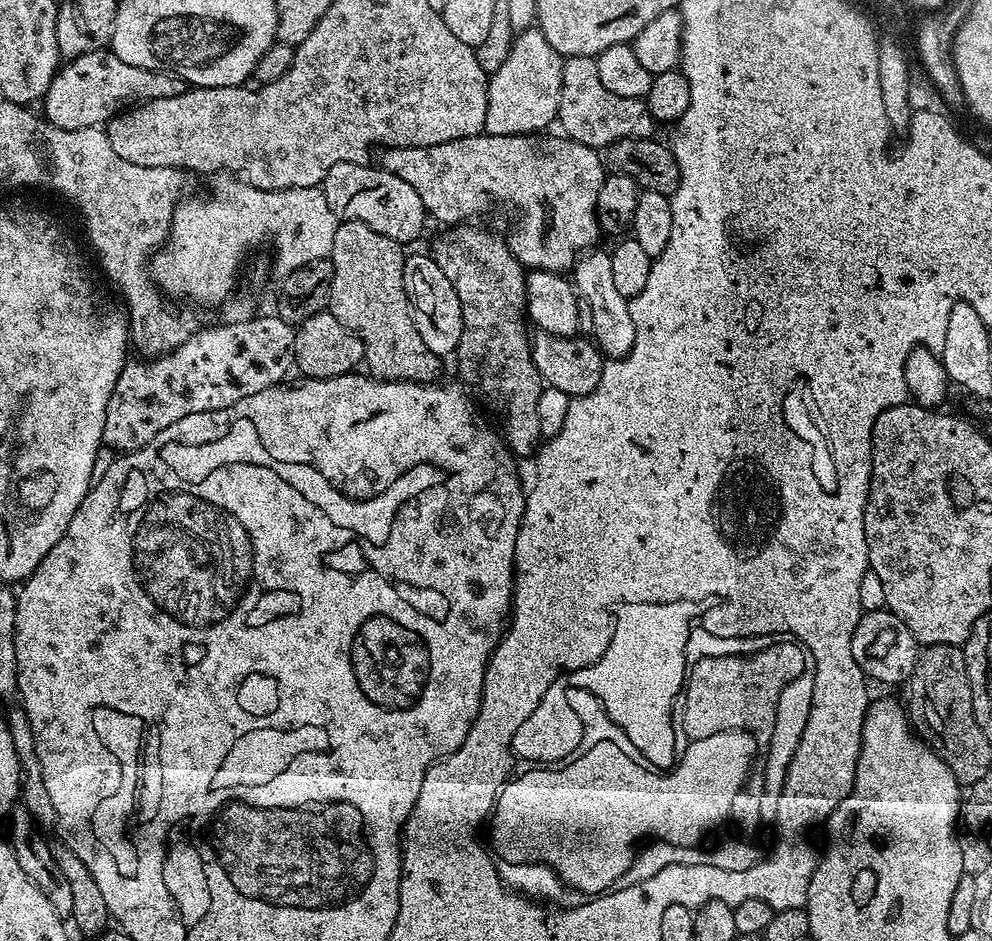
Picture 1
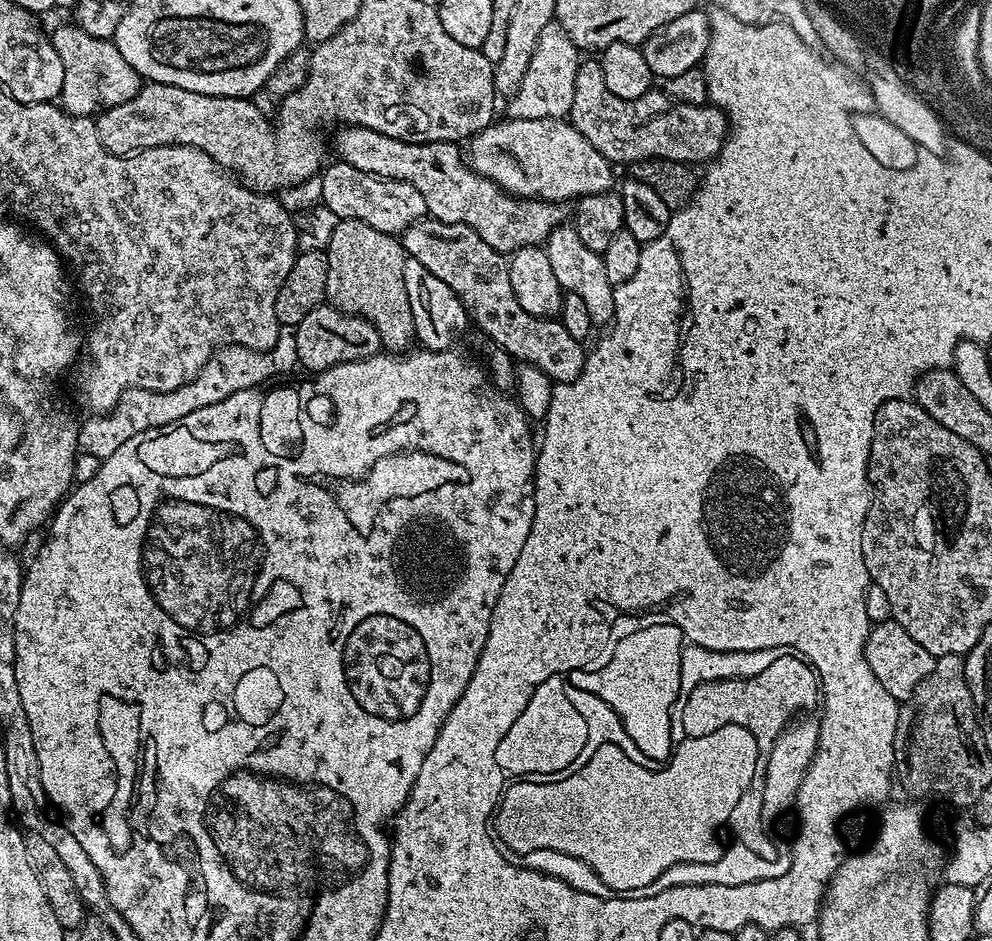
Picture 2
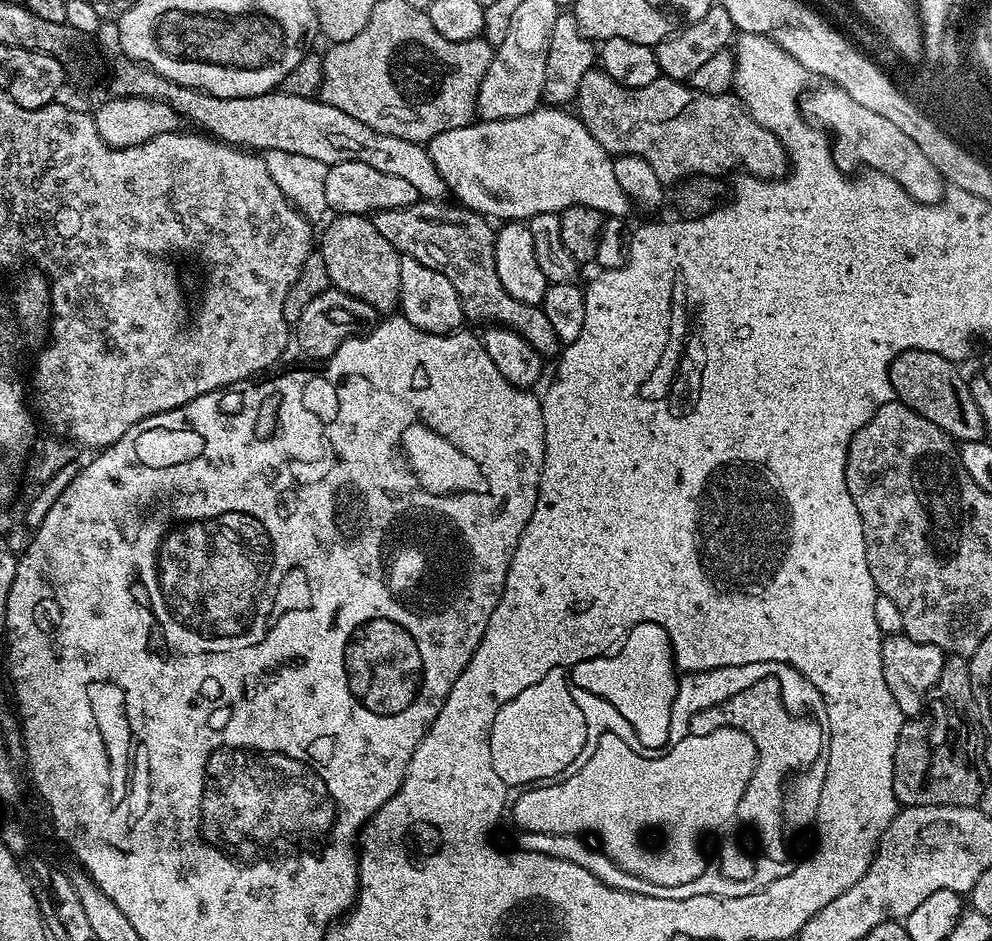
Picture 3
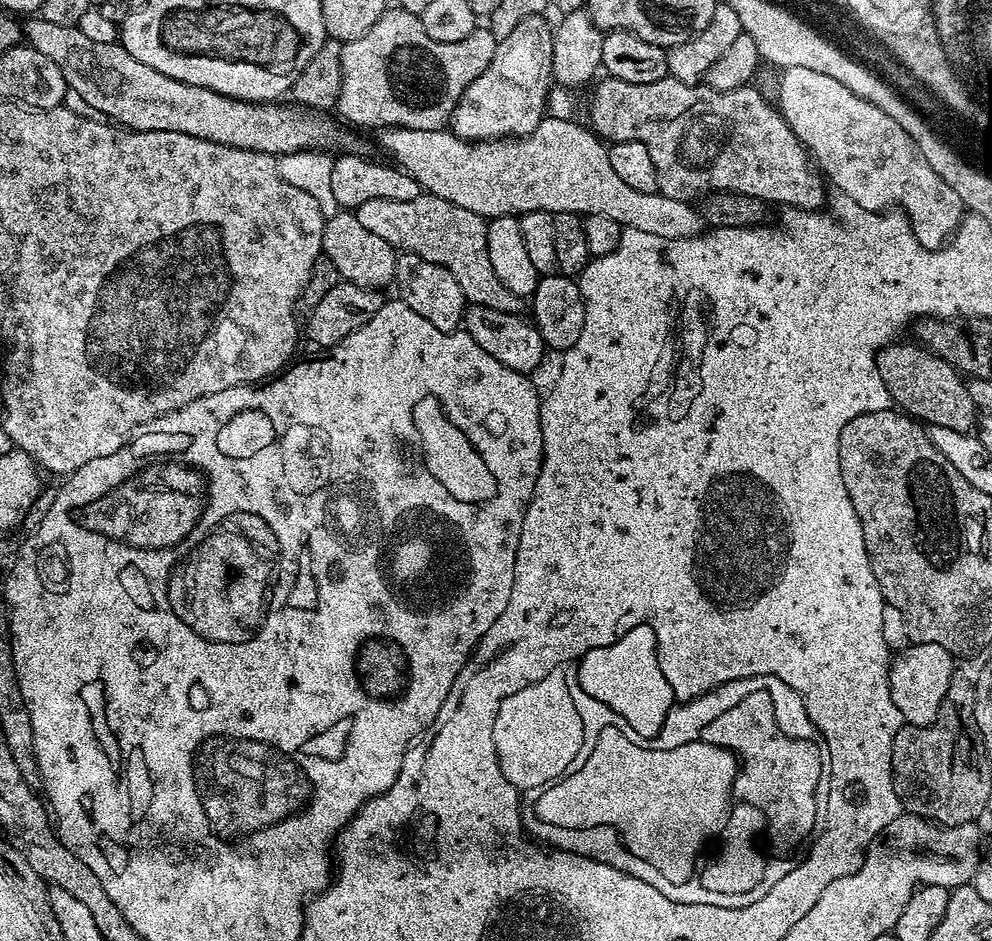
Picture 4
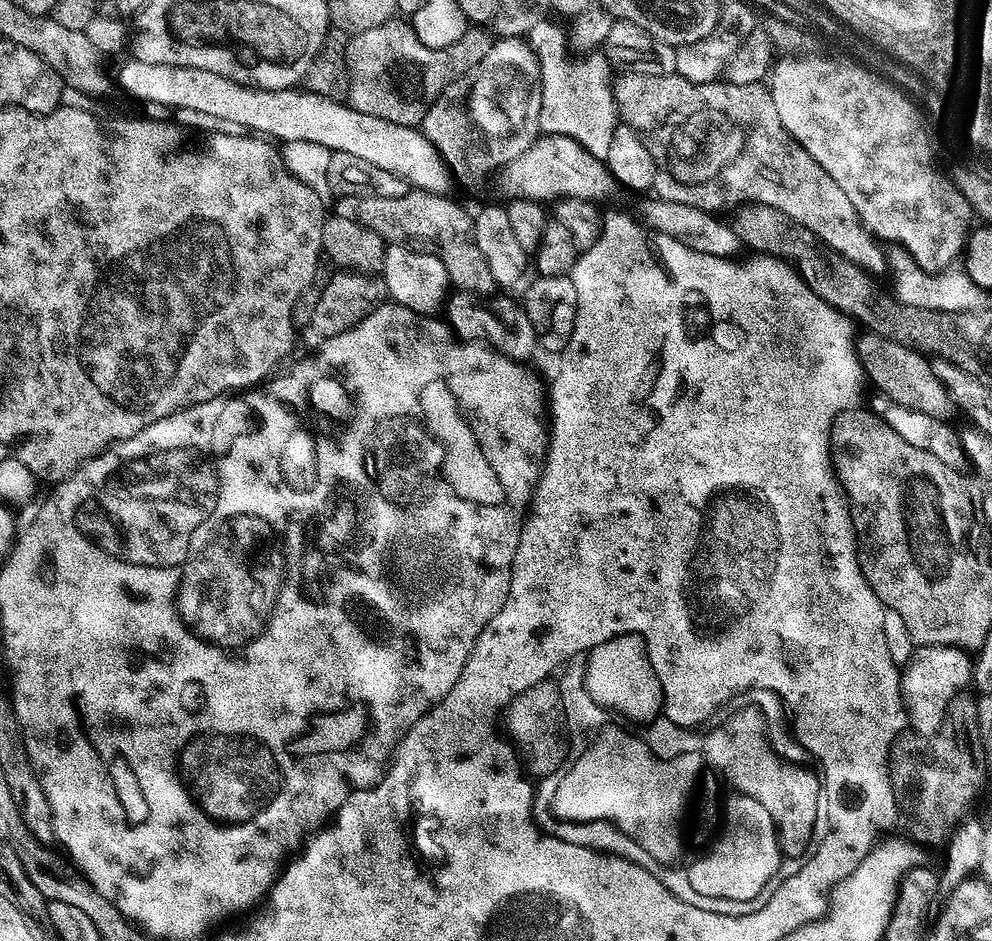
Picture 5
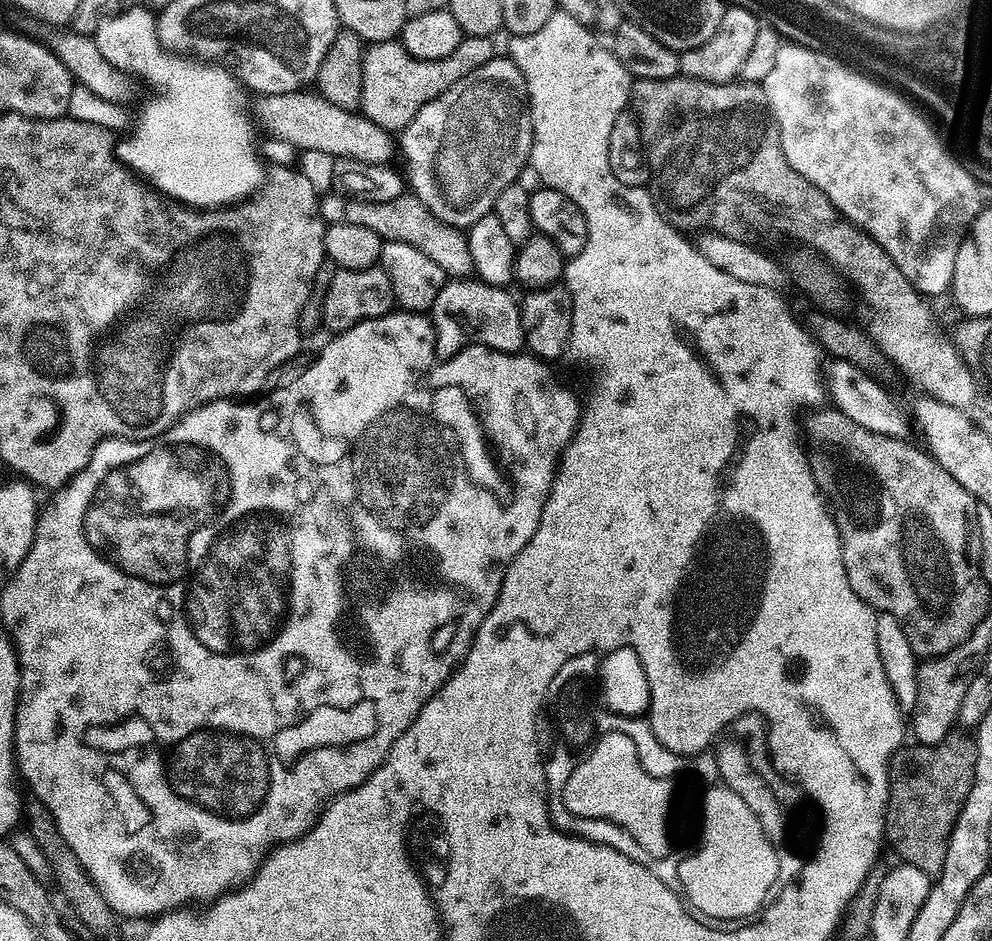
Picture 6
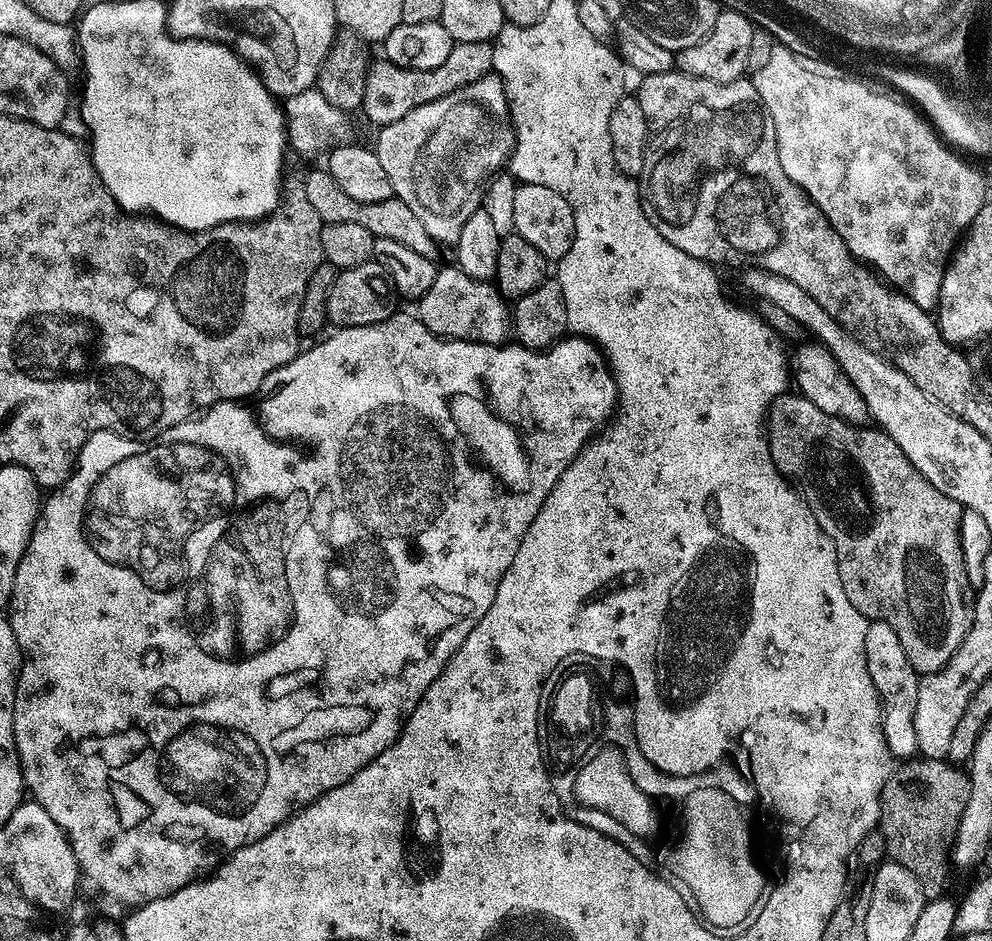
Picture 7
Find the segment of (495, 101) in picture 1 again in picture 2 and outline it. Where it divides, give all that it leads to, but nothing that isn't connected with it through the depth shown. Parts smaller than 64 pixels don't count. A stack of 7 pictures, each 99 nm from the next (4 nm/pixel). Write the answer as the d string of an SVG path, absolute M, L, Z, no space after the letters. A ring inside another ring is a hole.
M558 23L547 24L542 29L542 34L538 38L538 46L530 58L530 66L526 66L526 74L522 78L518 90L514 95L507 97L507 115L513 120L517 120L518 118L565 119L569 115L571 104L574 102L574 82L578 78L578 70L581 63L581 49L576 47L576 43L570 38L570 34L566 34L566 30L562 30L562 26Z

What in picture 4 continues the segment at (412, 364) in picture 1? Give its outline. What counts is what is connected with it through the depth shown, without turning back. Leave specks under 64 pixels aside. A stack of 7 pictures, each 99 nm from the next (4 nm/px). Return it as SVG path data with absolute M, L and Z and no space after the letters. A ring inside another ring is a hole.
M340 210L336 215L325 219L322 234L322 255L330 258L336 267L336 275L341 281L373 290L384 290L396 279L397 249L386 238L378 238L371 230L366 230L358 222L355 214Z

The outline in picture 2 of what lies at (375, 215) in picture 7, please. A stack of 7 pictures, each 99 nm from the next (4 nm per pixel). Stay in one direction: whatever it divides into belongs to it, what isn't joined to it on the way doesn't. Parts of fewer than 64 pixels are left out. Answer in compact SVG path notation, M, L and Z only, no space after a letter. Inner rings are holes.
M425 218L416 224L411 224L405 230L402 234L402 243L405 253L411 259L422 262L422 266L426 266L430 274L442 278L442 282L446 282L446 286L454 290L454 294L467 310L471 323L475 327L477 324L493 340L492 344L497 349L504 349L521 364L538 366L538 370L542 370L542 374L546 374L556 384L565 384L582 374L586 355L585 345L579 340L570 338L566 326L562 326L558 318L535 316L526 314L526 310L522 310L518 298L514 298L514 286L510 286L510 270L505 253L494 250L494 246L489 246L484 239L478 238L478 234L470 230L470 226Z

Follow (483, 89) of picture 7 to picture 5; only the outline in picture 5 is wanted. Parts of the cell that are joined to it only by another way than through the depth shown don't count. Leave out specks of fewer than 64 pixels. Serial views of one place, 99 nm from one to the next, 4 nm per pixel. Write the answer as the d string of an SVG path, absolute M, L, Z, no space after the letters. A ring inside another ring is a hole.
M500 38L490 46L490 54L486 54L476 68L467 76L450 82L450 86L446 86L444 93L432 103L424 115L422 133L462 187L480 188L499 168L500 171L507 169L509 164L530 150L532 143L541 135L541 106L540 63L536 60L536 53L527 39Z

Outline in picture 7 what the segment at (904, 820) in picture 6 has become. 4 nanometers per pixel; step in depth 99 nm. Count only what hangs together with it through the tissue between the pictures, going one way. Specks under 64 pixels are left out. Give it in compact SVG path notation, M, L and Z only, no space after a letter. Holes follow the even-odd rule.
M914 758L903 764L906 765L902 768L897 767L884 781L884 789L880 792L878 831L884 836L885 853L897 864L906 866L906 870L914 873L929 893L936 894L948 876L948 862L950 864L953 859L958 822L970 798L970 782L967 773L947 759Z

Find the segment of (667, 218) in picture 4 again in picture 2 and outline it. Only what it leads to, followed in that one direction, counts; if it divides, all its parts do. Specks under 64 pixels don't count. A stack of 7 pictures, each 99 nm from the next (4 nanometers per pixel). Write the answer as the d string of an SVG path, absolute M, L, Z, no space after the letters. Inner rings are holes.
M503 119L489 124L466 144L467 163L499 188L525 200L569 202L613 187L613 165L567 119Z

